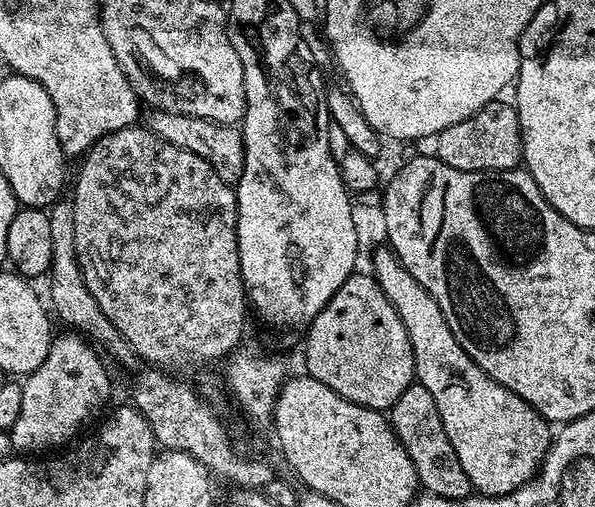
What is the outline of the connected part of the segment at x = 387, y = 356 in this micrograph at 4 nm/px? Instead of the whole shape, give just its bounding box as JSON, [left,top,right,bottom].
[305,274,415,410]

